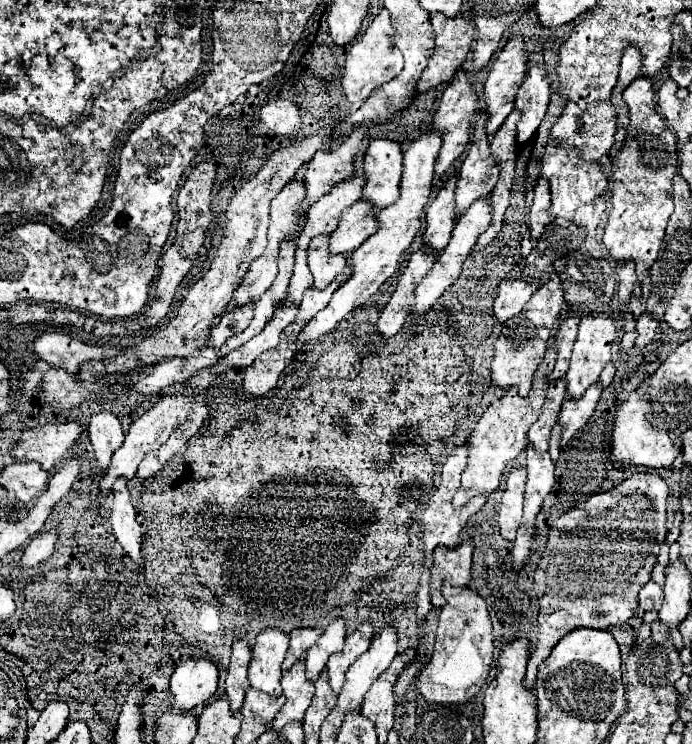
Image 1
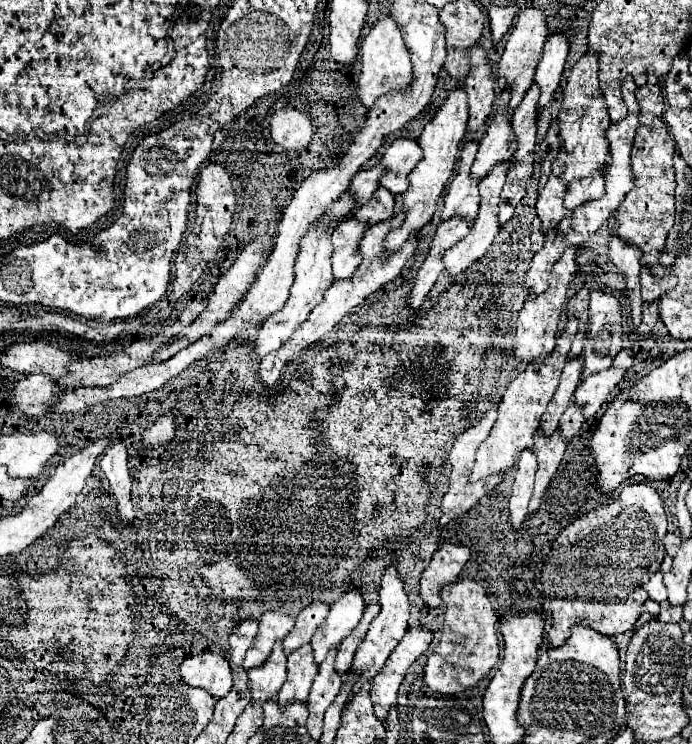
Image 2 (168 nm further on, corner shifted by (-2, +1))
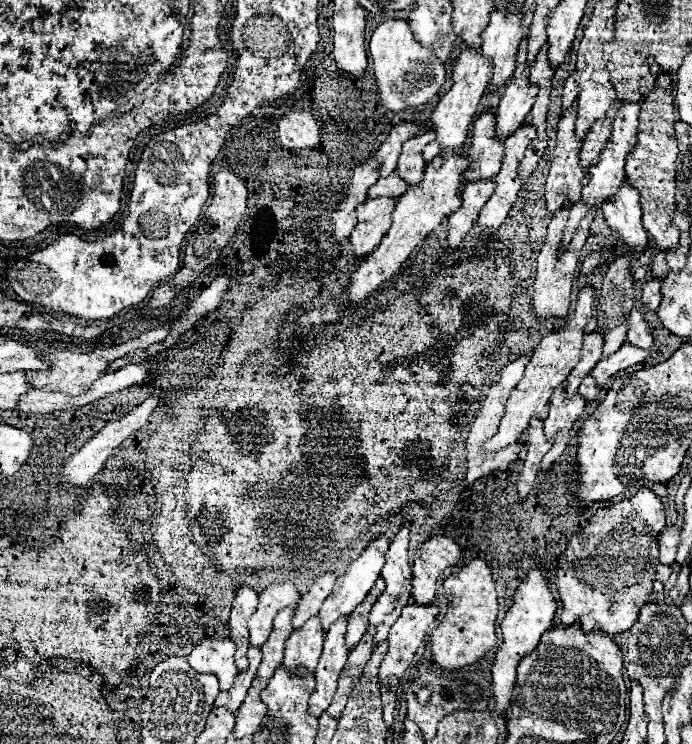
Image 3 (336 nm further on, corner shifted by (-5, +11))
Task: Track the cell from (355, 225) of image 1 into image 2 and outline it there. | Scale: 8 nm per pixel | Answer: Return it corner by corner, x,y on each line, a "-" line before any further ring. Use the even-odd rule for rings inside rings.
379,187
373,193
373,197
369,199
369,203
355,213
355,219
365,223
367,227
373,227
375,223
391,219
393,217
393,207
395,207
393,193
389,193
385,187

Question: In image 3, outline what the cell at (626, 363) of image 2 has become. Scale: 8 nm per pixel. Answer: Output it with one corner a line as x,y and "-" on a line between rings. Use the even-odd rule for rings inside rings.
632,309
630,315
630,329
628,329
628,343
642,347
642,349
650,349
652,347
652,331
648,327
648,323
644,321
642,313
638,309

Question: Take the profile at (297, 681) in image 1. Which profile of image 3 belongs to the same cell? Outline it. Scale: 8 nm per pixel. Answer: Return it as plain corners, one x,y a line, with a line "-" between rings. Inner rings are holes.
316,615
308,619
300,629
294,629
290,633
284,653
284,665
288,669
304,665
310,671
314,671
318,657
322,655
322,641
324,641
324,629
320,625
320,617

